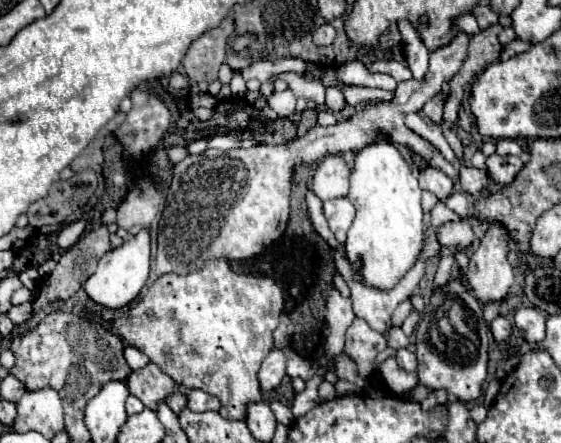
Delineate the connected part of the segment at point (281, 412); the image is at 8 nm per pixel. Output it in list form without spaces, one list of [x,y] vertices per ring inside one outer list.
[[[271,401],[269,403],[271,405],[271,409],[273,409],[273,413],[275,413],[275,417],[279,419],[279,423],[283,423],[283,425],[287,425],[287,427],[291,427],[293,425],[293,415],[291,415],[291,411],[283,405],[283,403],[279,403],[279,401]]]

